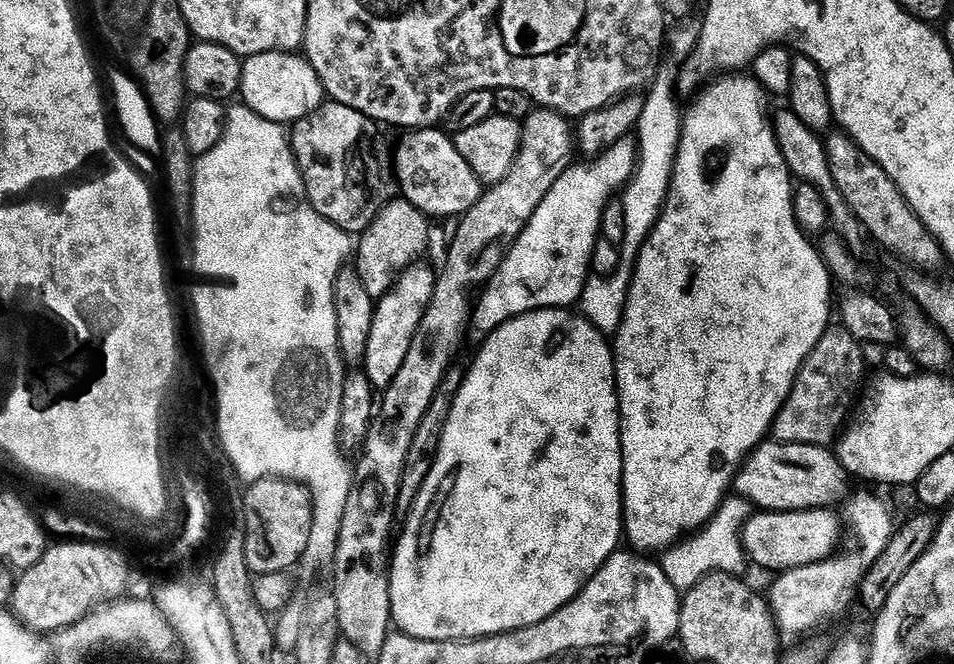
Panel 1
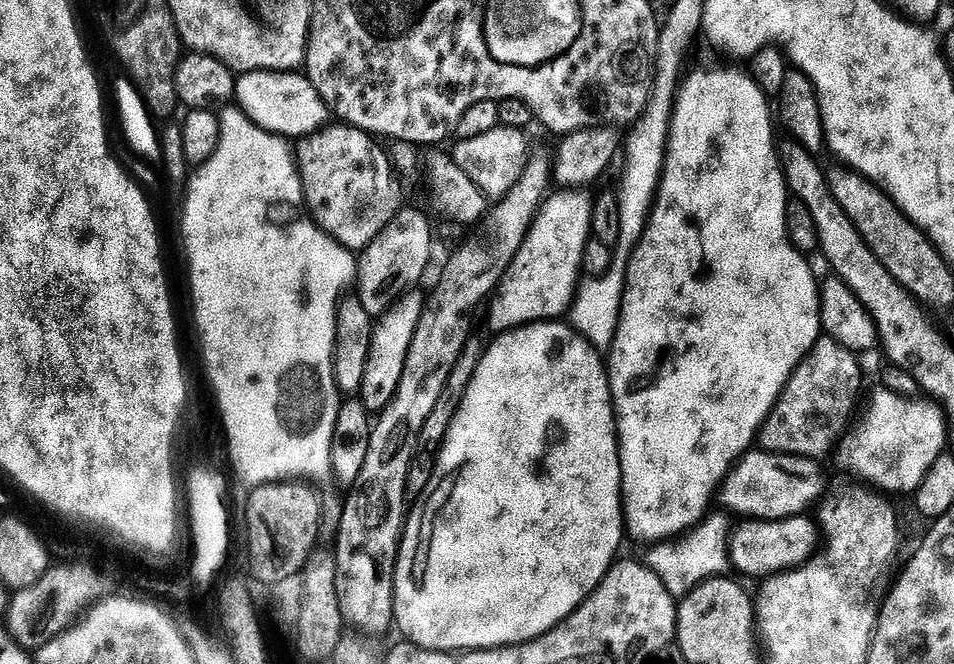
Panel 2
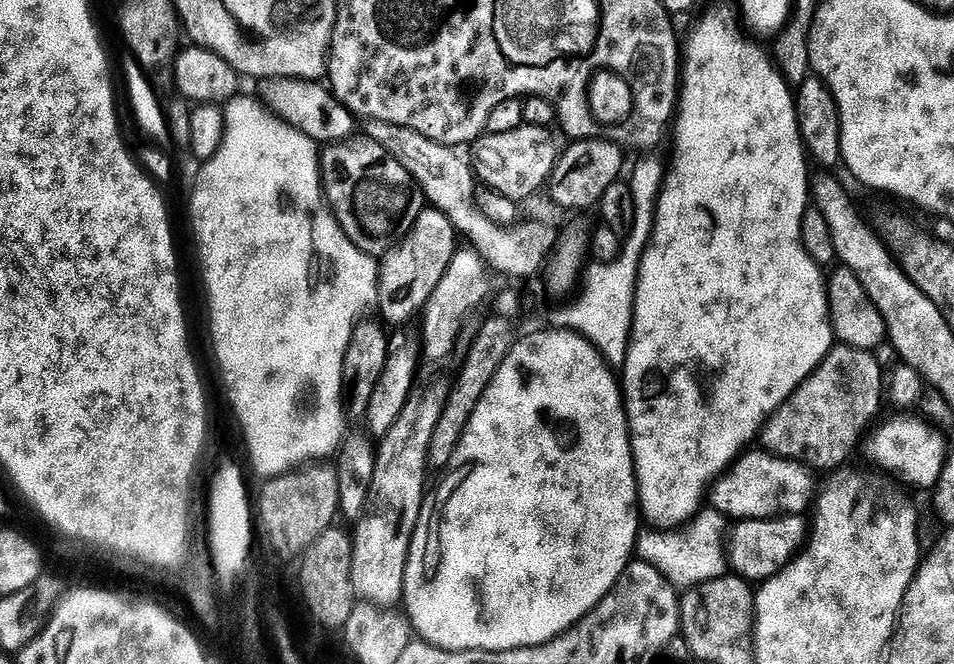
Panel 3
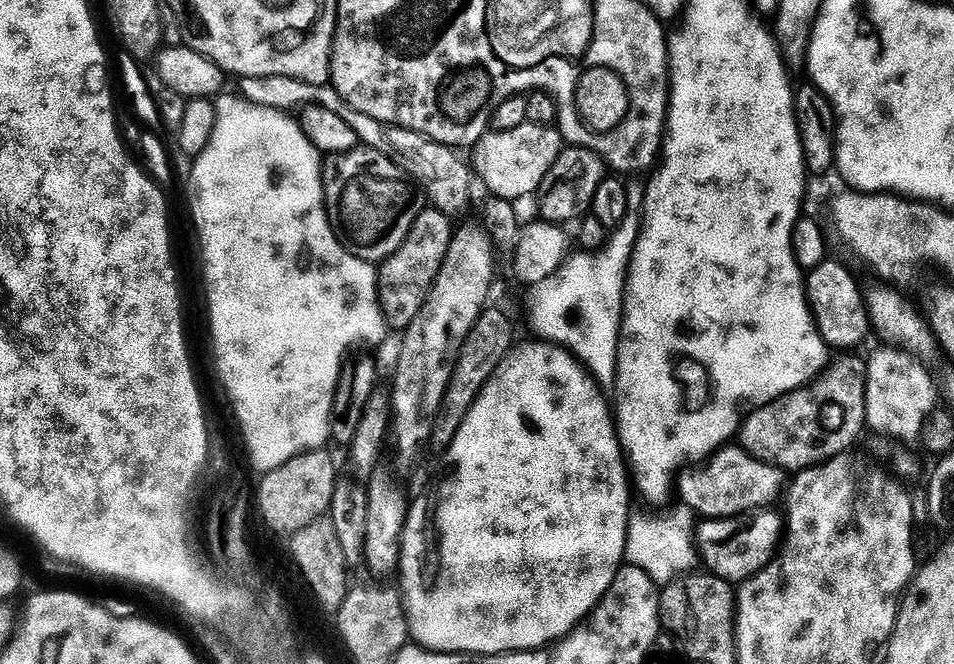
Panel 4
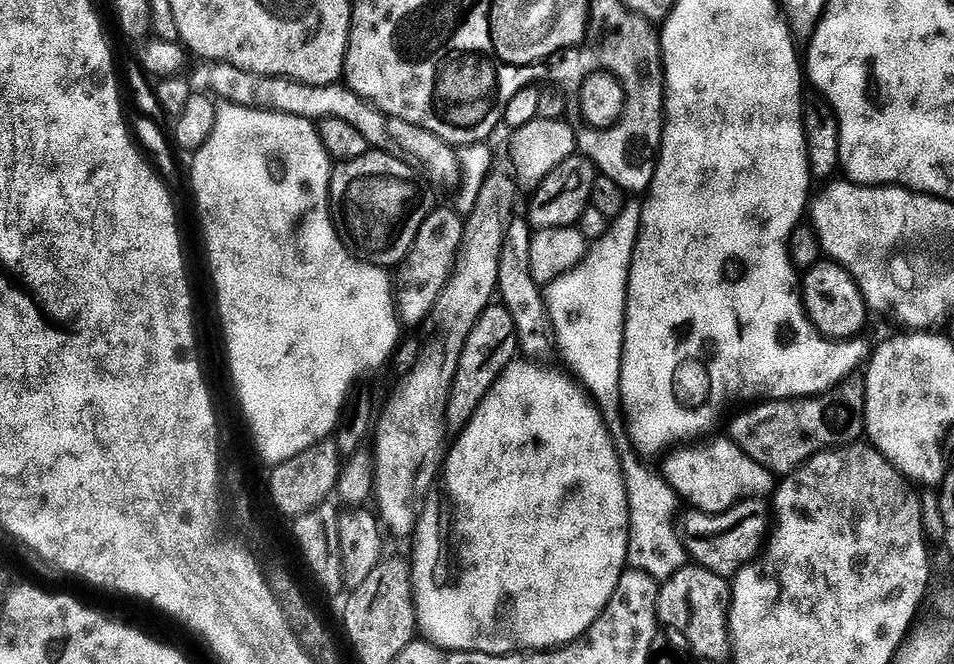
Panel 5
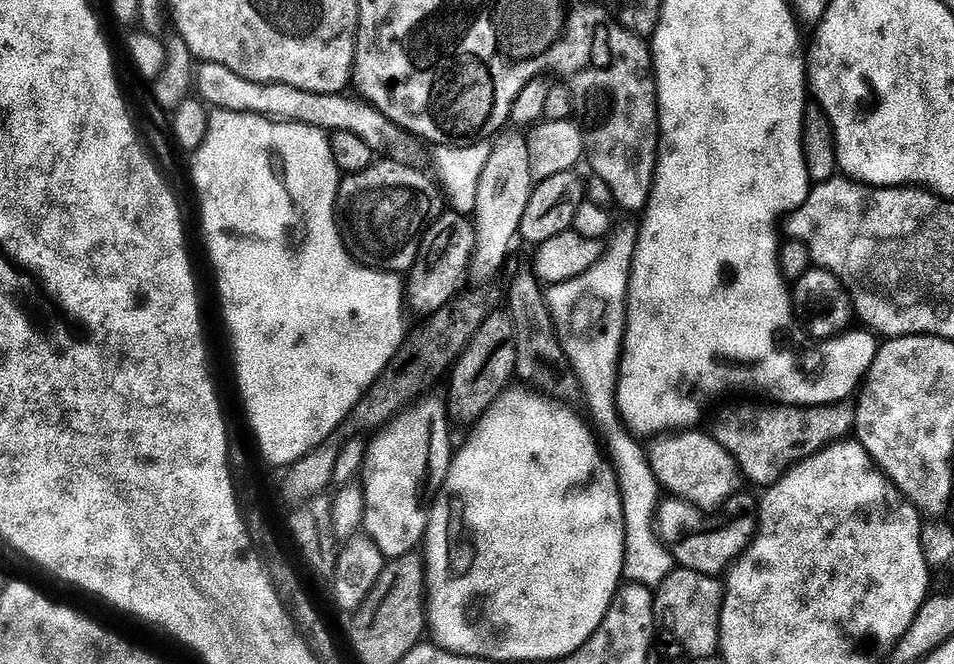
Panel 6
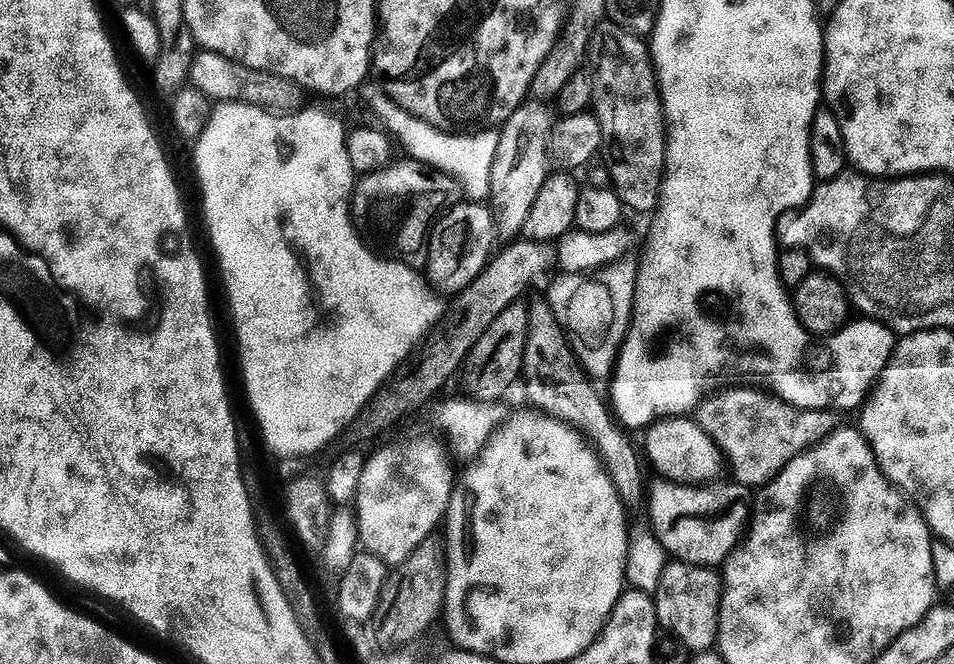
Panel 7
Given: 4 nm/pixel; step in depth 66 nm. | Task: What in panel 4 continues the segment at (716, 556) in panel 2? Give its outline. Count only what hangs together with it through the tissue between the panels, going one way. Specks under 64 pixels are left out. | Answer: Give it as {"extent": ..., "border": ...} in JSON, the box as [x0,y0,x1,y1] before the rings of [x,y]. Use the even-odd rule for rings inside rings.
{"extent":[625,504,698,586],"border":[[[683,504],[664,512],[635,517],[628,527],[625,561],[633,568],[644,570],[660,586],[667,586],[691,573],[698,564],[695,542],[696,518]]]}

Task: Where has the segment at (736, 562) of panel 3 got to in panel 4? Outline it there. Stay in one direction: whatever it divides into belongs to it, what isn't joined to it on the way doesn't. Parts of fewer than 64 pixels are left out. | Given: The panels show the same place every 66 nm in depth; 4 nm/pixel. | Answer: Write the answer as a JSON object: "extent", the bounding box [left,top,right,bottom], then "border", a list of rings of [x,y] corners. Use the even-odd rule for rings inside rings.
{"extent":[695,507,786,586],"border":[[[775,507],[759,508],[756,511],[742,513],[740,516],[724,519],[701,519],[695,525],[695,542],[699,559],[705,564],[707,571],[713,576],[728,581],[733,586],[739,586],[751,576],[757,576],[769,562],[781,551],[782,541],[786,536],[786,520],[776,513]]]}

